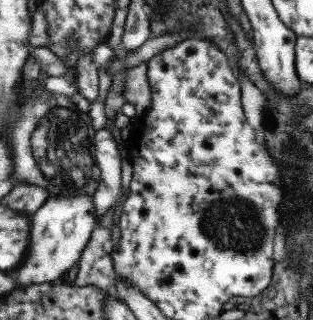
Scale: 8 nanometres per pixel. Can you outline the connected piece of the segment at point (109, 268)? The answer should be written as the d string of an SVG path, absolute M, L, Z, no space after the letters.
M96 225L94 233L92 233L92 239L88 241L86 250L84 250L84 253L82 253L82 258L80 258L80 263L78 265L79 272L75 276L73 282L70 283L70 286L96 286L105 291L105 293L110 294L110 296L114 296L116 300L120 300L118 297L116 297L116 272L112 259L112 251L113 236L111 235L111 229Z

